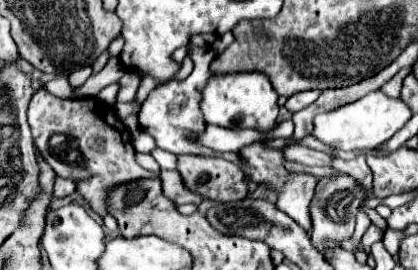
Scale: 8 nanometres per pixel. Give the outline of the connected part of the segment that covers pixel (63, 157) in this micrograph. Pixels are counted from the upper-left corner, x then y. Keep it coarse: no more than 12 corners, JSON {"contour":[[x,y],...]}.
{"contour":[[39,89],[35,147],[99,217],[137,165],[113,107]]}

